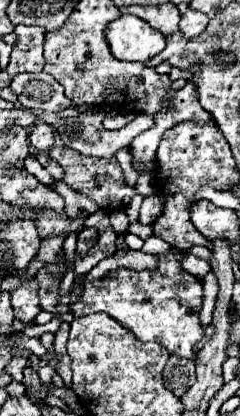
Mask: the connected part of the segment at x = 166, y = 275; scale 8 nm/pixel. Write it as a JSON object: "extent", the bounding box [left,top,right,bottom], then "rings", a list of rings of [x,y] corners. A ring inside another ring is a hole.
{"extent":[70,252,202,358],"rings":[[[172,252],[158,254],[158,266],[154,270],[118,268],[108,272],[100,280],[86,282],[82,294],[70,304],[70,312],[80,318],[92,312],[106,312],[118,320],[126,330],[134,332],[142,342],[158,342],[170,354],[182,358],[196,358],[194,346],[202,340],[202,326],[198,320],[202,308],[202,282],[184,272],[181,262]]]}

